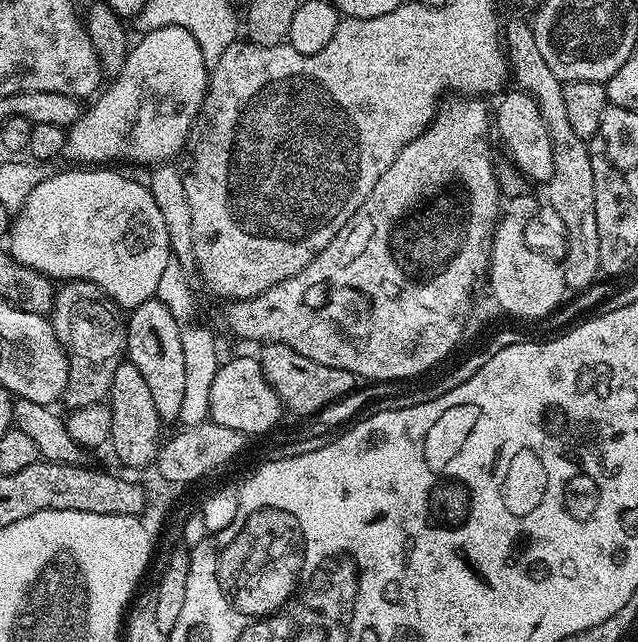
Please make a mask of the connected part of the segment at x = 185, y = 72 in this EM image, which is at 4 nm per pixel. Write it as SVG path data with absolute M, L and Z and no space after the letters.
M172 25L143 33L139 38L141 40L138 41L137 44L135 41L135 43L129 47L128 56L125 58L125 65L122 66L121 72L109 83L112 85L110 85L109 88L107 85L107 87L91 101L93 104L90 105L89 108L87 105L86 111L82 116L82 125L84 124L84 128L80 128L81 126L73 126L67 129L66 156L69 156L72 162L75 162L77 165L108 166L113 163L111 160L129 160L132 164L150 164L149 166L157 166L171 161L173 159L171 156L179 157L184 151L184 145L188 142L188 131L192 128L192 124L196 120L196 115L200 112L200 107L204 105L204 96L208 92L210 69L206 62L203 61L202 50L199 49L198 42L188 30Z

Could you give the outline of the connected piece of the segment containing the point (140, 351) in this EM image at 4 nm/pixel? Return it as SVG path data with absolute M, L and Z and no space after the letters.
M158 299L147 300L131 309L128 321L127 359L146 378L146 386L157 408L161 421L179 421L182 398L186 398L186 358L182 354L182 324Z

